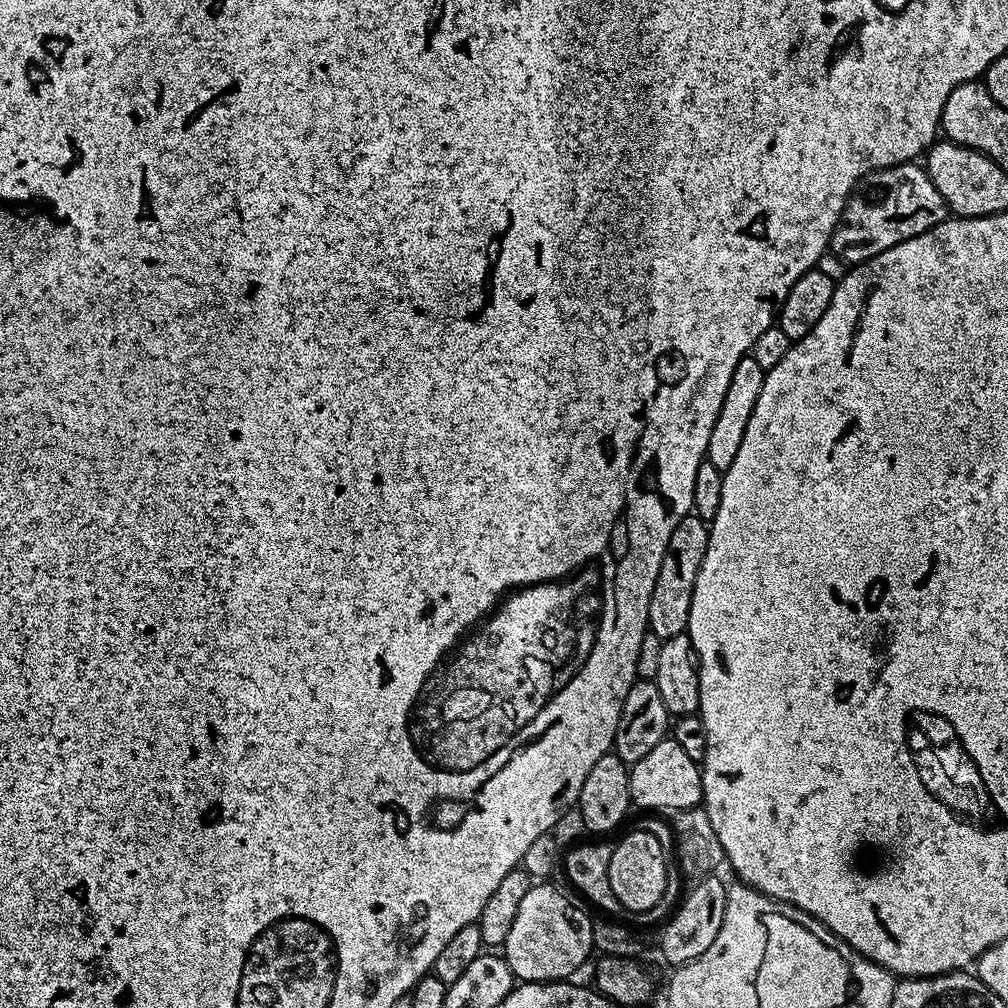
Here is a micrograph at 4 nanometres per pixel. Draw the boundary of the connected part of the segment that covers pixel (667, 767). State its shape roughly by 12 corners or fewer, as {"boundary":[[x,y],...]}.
{"boundary":[[665,738],[628,785],[640,808],[697,807],[701,765]]}

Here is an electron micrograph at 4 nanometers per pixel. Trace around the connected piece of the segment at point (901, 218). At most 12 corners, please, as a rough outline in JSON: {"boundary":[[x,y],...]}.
{"boundary":[[909,162],[856,183],[832,231],[845,265],[949,219]]}

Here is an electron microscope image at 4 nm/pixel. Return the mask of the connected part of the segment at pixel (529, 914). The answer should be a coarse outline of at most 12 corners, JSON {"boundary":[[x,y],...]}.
{"boundary":[[551,883],[522,898],[502,955],[520,982],[564,982],[593,917]]}

